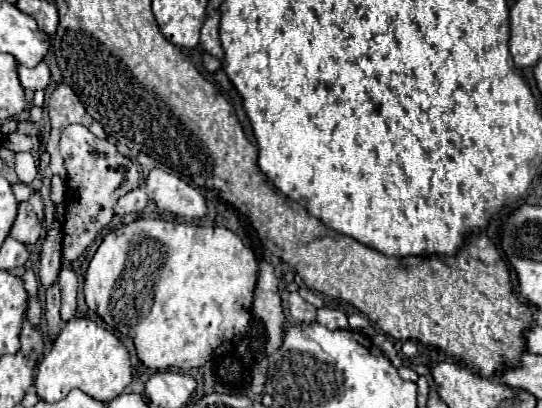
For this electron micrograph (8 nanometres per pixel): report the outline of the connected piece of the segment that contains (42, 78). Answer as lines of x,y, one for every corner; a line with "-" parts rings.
40,62
34,68
18,66
18,76
26,90
44,90
50,82
50,70
48,70
46,62

